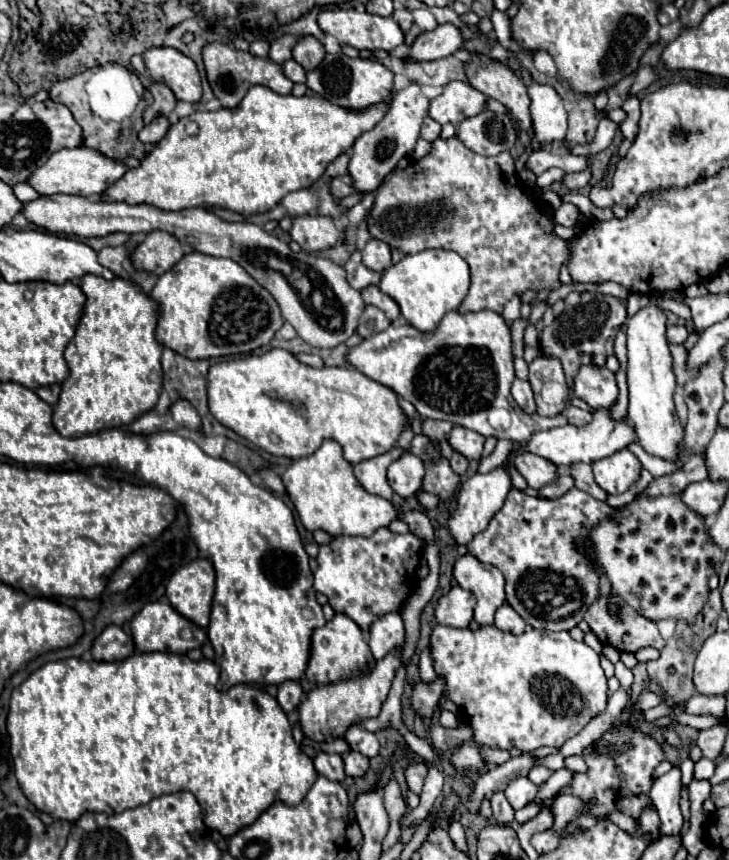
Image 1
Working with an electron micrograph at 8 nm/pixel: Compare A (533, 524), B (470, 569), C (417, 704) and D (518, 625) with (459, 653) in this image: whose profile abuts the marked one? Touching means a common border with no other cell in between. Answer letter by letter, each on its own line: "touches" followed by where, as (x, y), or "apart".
A: touches (546, 629)
B: touches (484, 626)
C: touches (445, 683)
D: touches (509, 632)

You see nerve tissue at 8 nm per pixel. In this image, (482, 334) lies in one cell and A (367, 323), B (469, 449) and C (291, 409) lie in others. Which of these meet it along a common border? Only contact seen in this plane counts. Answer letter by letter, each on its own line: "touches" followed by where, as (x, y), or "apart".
A: touches (378, 332)
B: touches (470, 429)
C: touches (374, 380)

